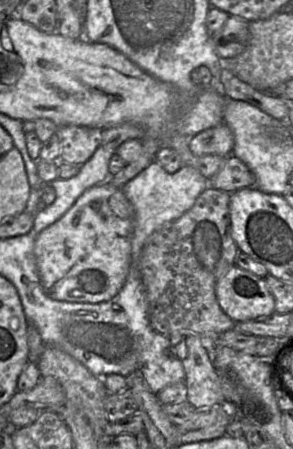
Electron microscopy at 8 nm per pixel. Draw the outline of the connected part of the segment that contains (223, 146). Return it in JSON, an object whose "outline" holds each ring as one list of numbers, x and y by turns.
{"outline":[[222,122,190,137,189,147,198,158,209,154,227,157,232,154,234,136,231,129]]}

